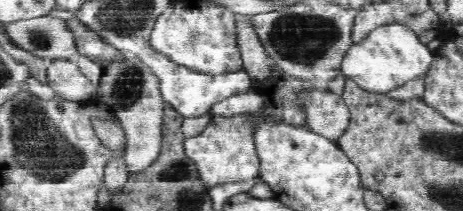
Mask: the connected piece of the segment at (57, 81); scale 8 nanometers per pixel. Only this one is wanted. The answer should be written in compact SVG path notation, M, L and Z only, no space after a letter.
M54 59L46 67L46 82L62 99L79 101L96 95L97 87L83 75L73 59Z

